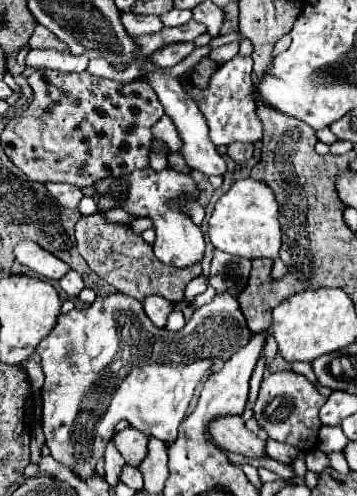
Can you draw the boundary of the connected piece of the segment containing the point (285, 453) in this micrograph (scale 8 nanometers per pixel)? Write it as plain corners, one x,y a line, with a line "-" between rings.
266,440
266,452
270,458
282,462
282,464
292,464
296,460
296,456
300,454
300,450
296,450
296,446
288,446
288,444
280,444
276,440

